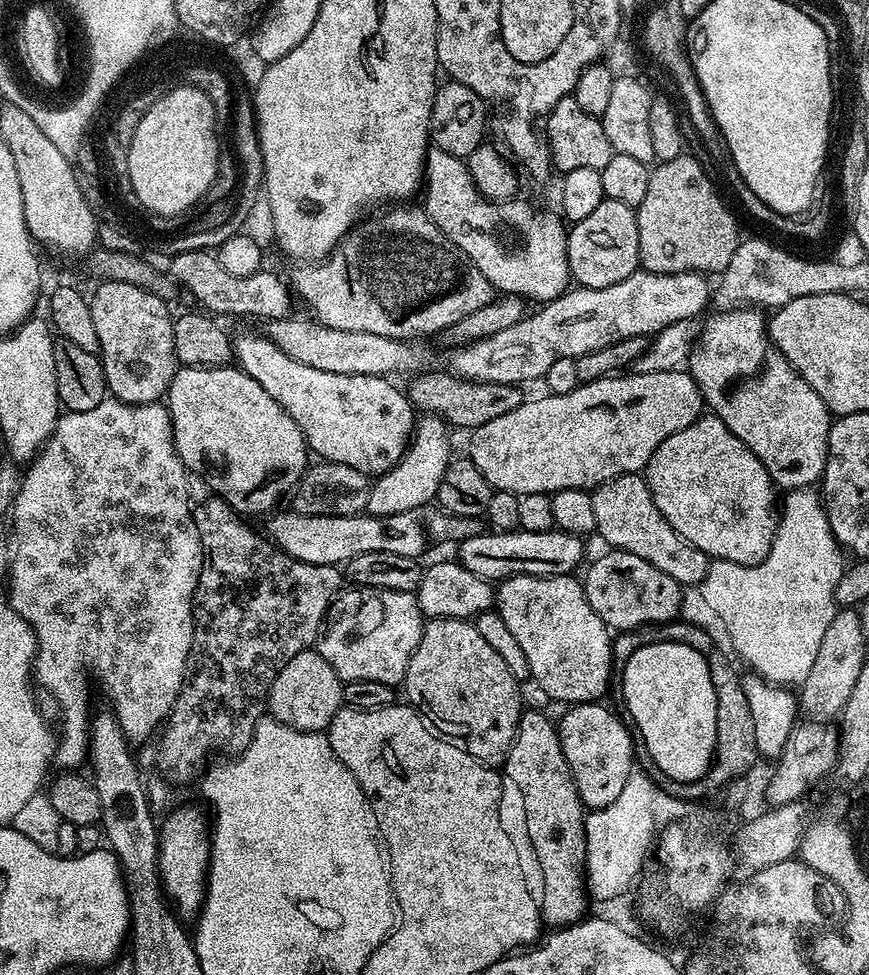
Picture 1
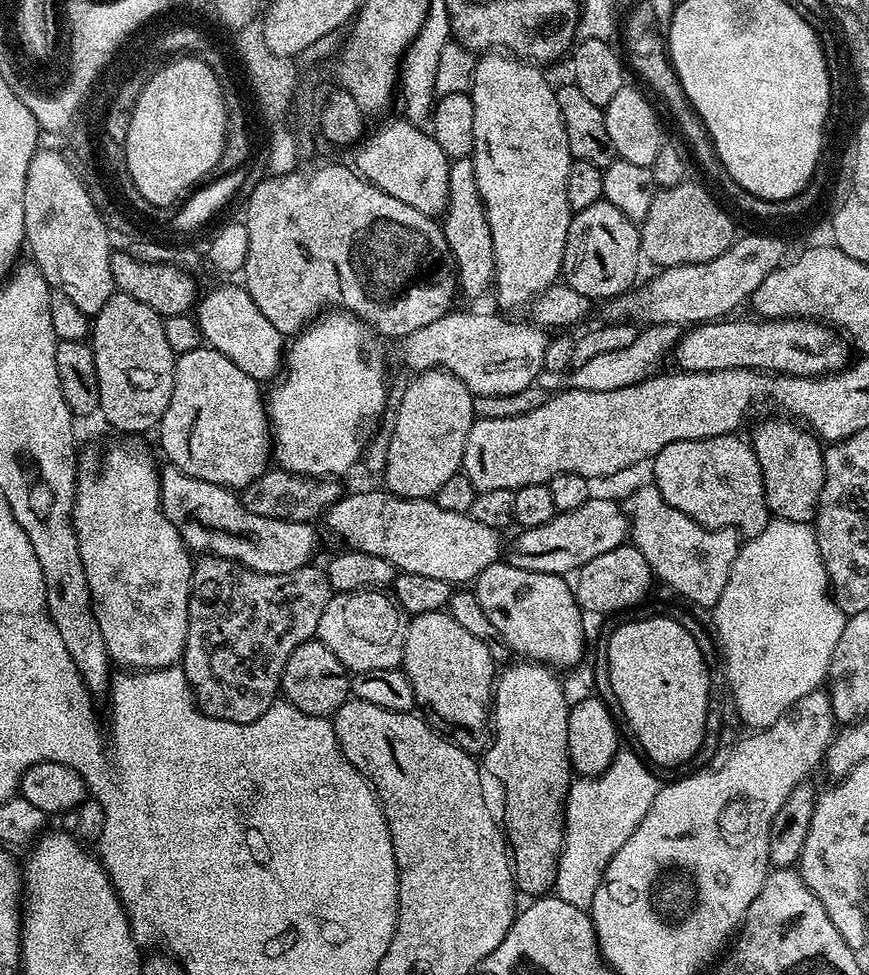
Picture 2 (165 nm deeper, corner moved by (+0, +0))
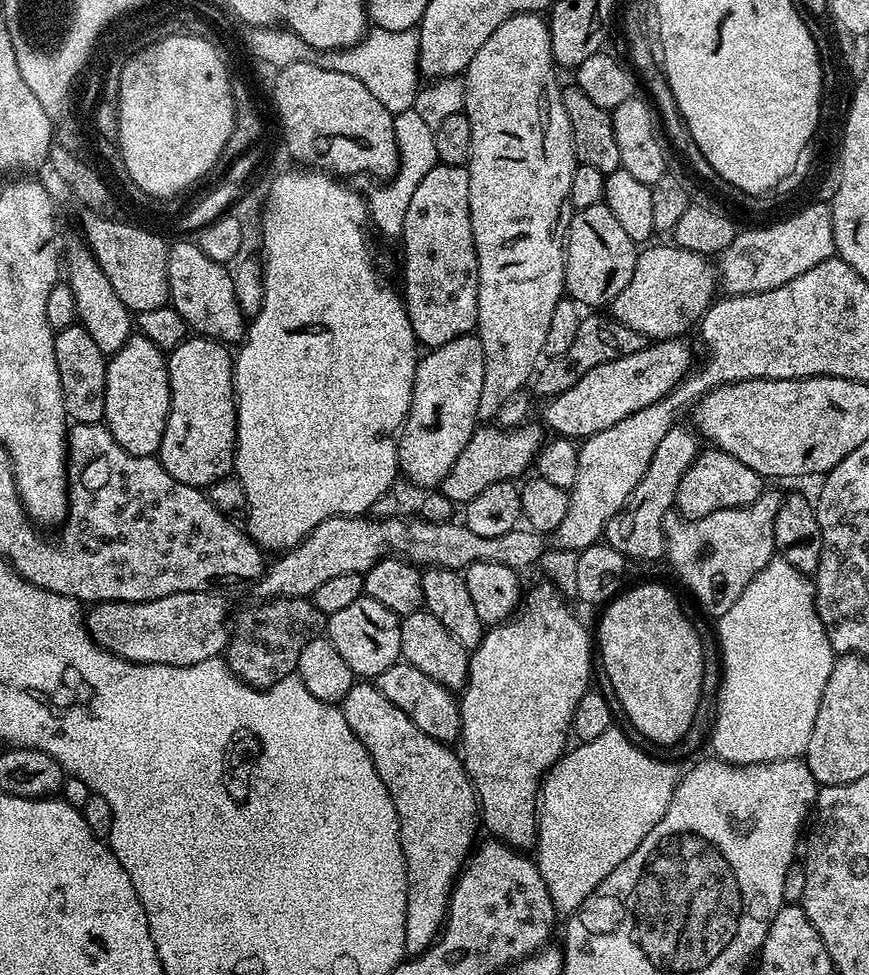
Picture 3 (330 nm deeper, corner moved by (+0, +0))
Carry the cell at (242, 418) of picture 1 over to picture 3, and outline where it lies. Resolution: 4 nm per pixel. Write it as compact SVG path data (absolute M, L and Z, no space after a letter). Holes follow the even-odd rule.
M196 334L185 338L166 356L172 408L158 459L178 482L198 489L227 477L233 471L236 458L234 360L224 348L227 347L221 341Z

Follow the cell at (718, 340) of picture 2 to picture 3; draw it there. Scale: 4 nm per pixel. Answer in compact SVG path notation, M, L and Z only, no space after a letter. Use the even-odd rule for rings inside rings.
M684 338L657 340L634 354L594 366L594 370L578 378L570 390L551 397L545 403L548 405L544 408L543 423L548 423L556 431L553 433L561 437L587 438L664 399L680 385L693 367L692 348L686 341Z

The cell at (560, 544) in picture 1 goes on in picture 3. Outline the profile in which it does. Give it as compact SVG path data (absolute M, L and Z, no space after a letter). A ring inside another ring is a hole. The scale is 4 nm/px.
M678 426L670 427L666 435L662 438L662 442L658 442L654 458L650 462L650 466L646 470L642 482L638 482L638 486L634 486L634 490L630 494L628 501L625 502L624 507L609 518L608 524L604 528L603 539L611 548L621 552L629 561L656 560L659 556L661 559L665 555L664 519L668 512L673 511L676 502L676 490L682 474L689 468L698 455L696 440L698 441L698 436L695 431L689 430L687 432L686 429L678 428Z

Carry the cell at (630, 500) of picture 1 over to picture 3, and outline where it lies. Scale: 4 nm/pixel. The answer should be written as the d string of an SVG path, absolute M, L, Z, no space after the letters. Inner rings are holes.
M771 490L765 491L747 508L723 508L709 516L697 520L689 520L675 511L670 511L664 519L664 546L666 560L676 567L678 575L684 579L684 584L696 595L696 600L704 608L709 608L713 614L727 610L740 595L740 590L748 584L749 580L773 559L774 526L776 515L780 509L781 497L775 496Z

